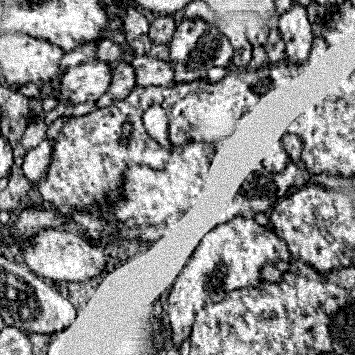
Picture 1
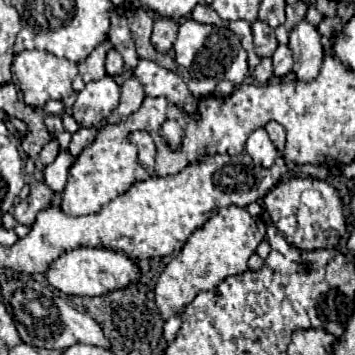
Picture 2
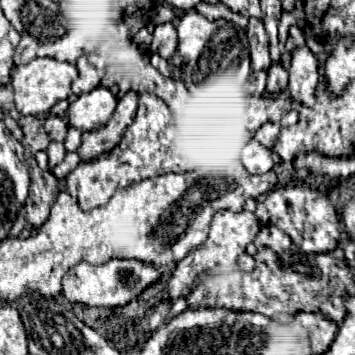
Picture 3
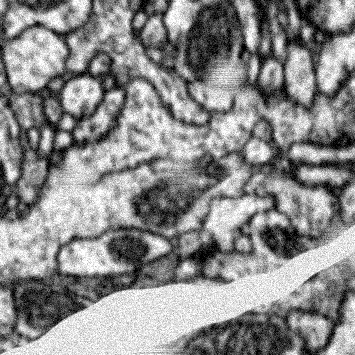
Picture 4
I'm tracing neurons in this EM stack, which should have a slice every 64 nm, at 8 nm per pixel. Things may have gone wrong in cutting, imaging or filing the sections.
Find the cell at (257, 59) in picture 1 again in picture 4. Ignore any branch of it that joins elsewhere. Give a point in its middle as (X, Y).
(249, 68)

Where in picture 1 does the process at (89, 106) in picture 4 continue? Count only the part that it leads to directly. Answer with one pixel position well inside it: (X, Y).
(85, 84)

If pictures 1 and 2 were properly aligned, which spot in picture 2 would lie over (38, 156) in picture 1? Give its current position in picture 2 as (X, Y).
(56, 172)

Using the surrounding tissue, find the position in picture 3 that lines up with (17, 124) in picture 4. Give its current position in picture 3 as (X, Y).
(23, 145)

